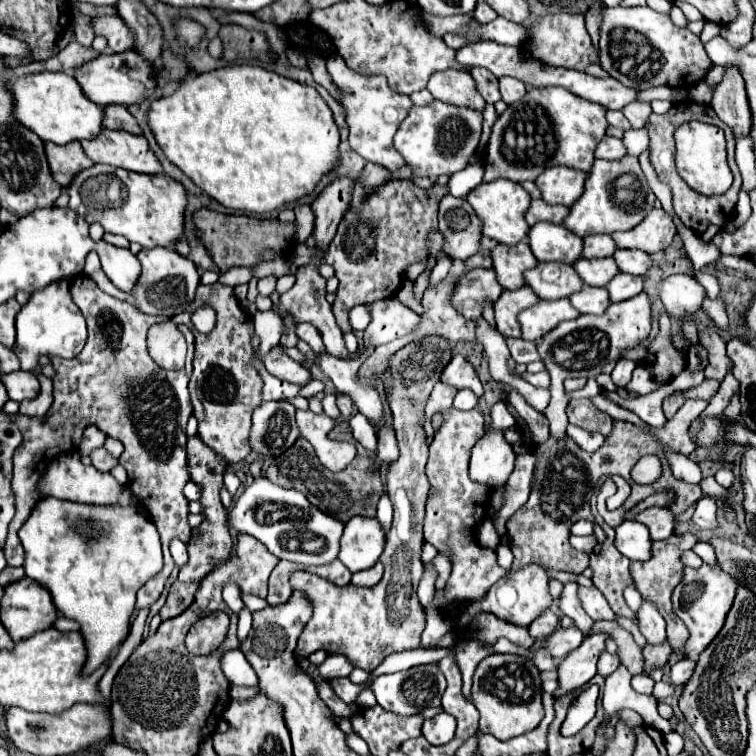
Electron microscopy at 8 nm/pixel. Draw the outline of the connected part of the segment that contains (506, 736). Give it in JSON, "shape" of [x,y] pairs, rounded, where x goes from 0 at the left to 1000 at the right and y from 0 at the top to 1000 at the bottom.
{"shape":[[[651,865],[632,878],[624,899],[622,929],[635,942],[635,968],[651,971],[659,979],[675,979],[714,958],[720,947],[717,907],[704,873],[685,865]]]}

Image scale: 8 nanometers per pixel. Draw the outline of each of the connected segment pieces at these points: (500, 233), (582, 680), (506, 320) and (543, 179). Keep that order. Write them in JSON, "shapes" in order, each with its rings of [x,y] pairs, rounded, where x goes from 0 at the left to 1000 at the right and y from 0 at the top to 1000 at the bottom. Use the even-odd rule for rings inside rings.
{"shapes":[[[[653,238],[653,241],[638,241],[630,246],[619,259],[619,270],[627,275],[630,286],[638,291],[638,310],[661,320],[680,325],[683,320],[693,317],[698,310],[698,296],[693,291],[693,280],[701,272],[701,257],[688,246],[675,238]]],[[[802,839],[775,841],[770,854],[757,860],[738,881],[738,918],[754,918],[778,905],[788,892],[788,876],[799,860]]],[[[690,378],[685,384],[667,384],[661,394],[653,399],[656,434],[661,437],[661,442],[688,447],[688,429],[683,418],[688,410],[706,405],[709,399],[712,399],[712,392],[698,378]]],[[[733,220],[733,222],[722,222],[709,235],[709,246],[714,249],[720,267],[757,272],[757,267],[762,267],[762,262],[767,262],[772,251],[772,238],[775,238],[775,228],[754,225],[749,220],[738,220],[738,222]]]]}

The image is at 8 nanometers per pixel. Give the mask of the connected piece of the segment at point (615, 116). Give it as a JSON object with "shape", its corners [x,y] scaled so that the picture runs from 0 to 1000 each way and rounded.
{"shape":[[[803,146],[802,157],[807,165],[821,169],[824,173],[835,171],[835,164],[821,147]]]}

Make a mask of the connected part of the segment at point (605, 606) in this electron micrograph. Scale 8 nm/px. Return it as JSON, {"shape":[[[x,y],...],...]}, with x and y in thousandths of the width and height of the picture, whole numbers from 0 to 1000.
{"shape":[[[767,775],[767,794],[783,820],[815,820],[815,812],[810,810],[807,799],[786,775]]]}

